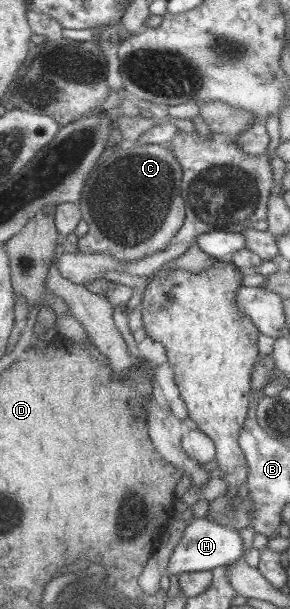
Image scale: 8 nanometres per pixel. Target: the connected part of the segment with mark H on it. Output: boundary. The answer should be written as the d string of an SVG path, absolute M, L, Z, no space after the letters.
M207 517L192 519L182 532L182 536L175 542L175 547L170 553L165 574L168 577L181 572L212 570L216 567L224 567L234 559L243 558L242 539L238 530L218 524Z

